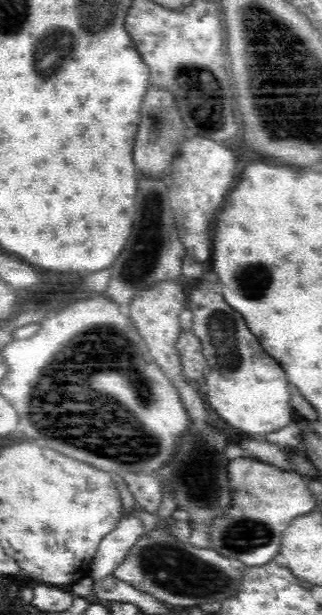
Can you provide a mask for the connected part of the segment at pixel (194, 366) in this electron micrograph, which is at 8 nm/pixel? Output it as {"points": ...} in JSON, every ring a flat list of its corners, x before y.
{"points":[[182,331,175,344,175,350,178,352,178,360,182,364,182,374,197,380,203,378,207,372,208,360,203,352,201,339,195,333]]}

